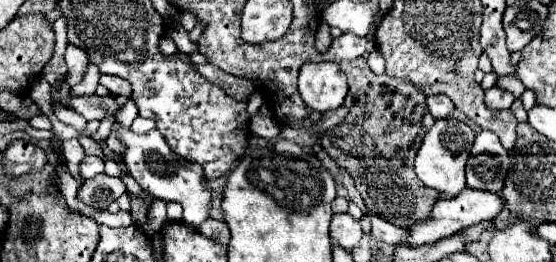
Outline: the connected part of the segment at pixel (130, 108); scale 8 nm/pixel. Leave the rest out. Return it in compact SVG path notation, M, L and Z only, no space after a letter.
M128 99L128 103L118 111L118 121L122 123L122 125L126 125L126 127L130 127L132 125L132 121L138 117L138 109L136 109L136 105L134 105L134 101L132 99Z

